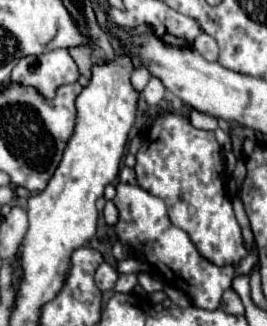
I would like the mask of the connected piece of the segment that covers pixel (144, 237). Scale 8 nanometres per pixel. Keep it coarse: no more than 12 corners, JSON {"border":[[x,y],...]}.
{"border":[[117,184],[117,238],[195,306],[217,310],[233,266],[205,260],[161,198]]}

